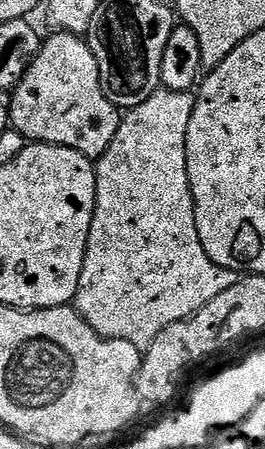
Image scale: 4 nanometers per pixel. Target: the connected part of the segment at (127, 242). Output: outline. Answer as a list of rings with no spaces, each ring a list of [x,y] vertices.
[[[163,88],[156,90],[154,96],[150,96],[150,100],[142,100],[142,104],[138,104],[121,117],[118,132],[114,140],[110,140],[110,148],[95,163],[96,207],[94,220],[90,224],[86,260],[82,264],[82,276],[78,280],[74,309],[86,320],[86,324],[90,324],[90,328],[94,328],[94,332],[98,332],[104,338],[126,340],[130,344],[146,348],[158,336],[158,332],[170,328],[170,324],[178,324],[182,320],[193,318],[199,310],[206,308],[206,304],[210,304],[210,300],[214,300],[214,296],[226,292],[226,288],[234,288],[234,284],[238,281],[237,271],[227,270],[214,264],[214,260],[206,256],[206,248],[202,248],[202,240],[198,240],[198,224],[194,216],[196,205],[194,196],[190,192],[190,176],[186,168],[186,132],[190,128],[190,116],[195,103],[195,93],[186,90],[174,92]]]

